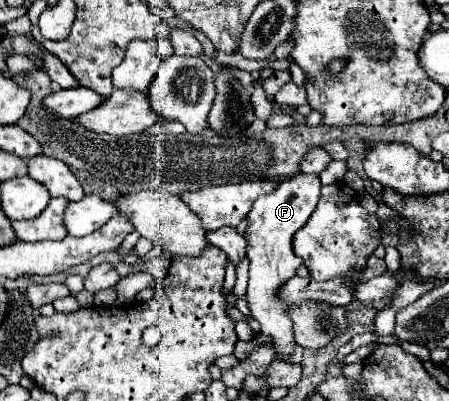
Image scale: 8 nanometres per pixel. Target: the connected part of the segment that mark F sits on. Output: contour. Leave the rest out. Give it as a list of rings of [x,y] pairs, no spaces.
[[[296,175],[280,183],[274,193],[258,197],[248,213],[246,227],[246,255],[250,257],[250,281],[248,281],[248,301],[250,315],[260,323],[262,333],[274,339],[274,349],[278,355],[290,355],[294,351],[294,335],[292,335],[292,319],[288,315],[288,303],[278,299],[278,289],[294,277],[296,267],[302,263],[292,251],[294,233],[306,225],[312,211],[316,209],[320,197],[320,179],[316,175]]]

